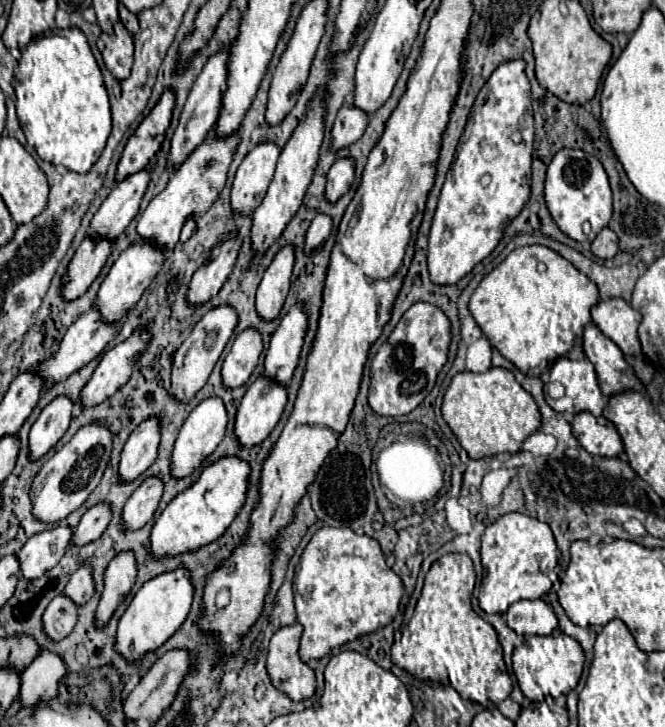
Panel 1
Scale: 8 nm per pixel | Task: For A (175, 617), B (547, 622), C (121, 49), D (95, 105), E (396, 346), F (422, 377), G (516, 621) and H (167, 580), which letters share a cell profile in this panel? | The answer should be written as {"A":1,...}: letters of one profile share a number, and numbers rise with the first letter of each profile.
{"A":1,"B":2,"C":3,"D":4,"E":5,"F":5,"G":2,"H":1}

